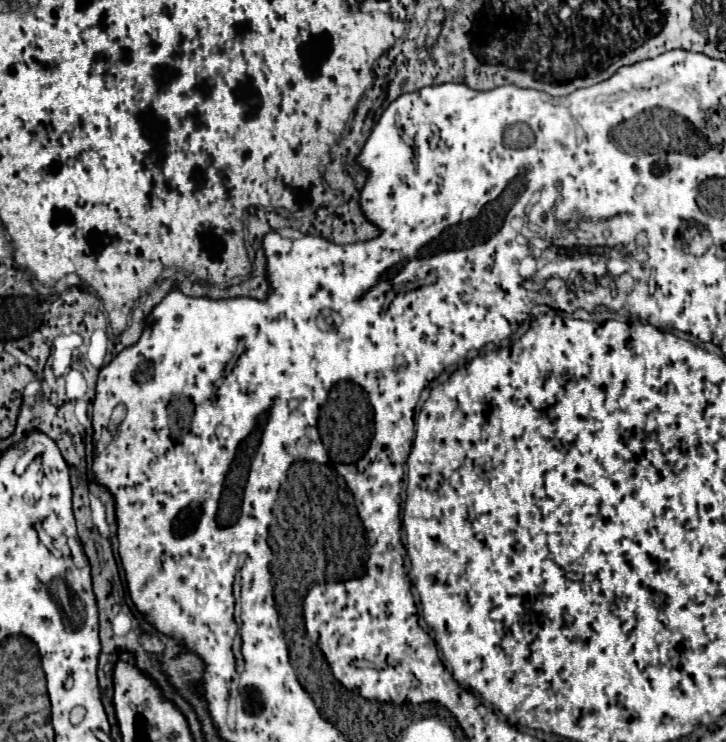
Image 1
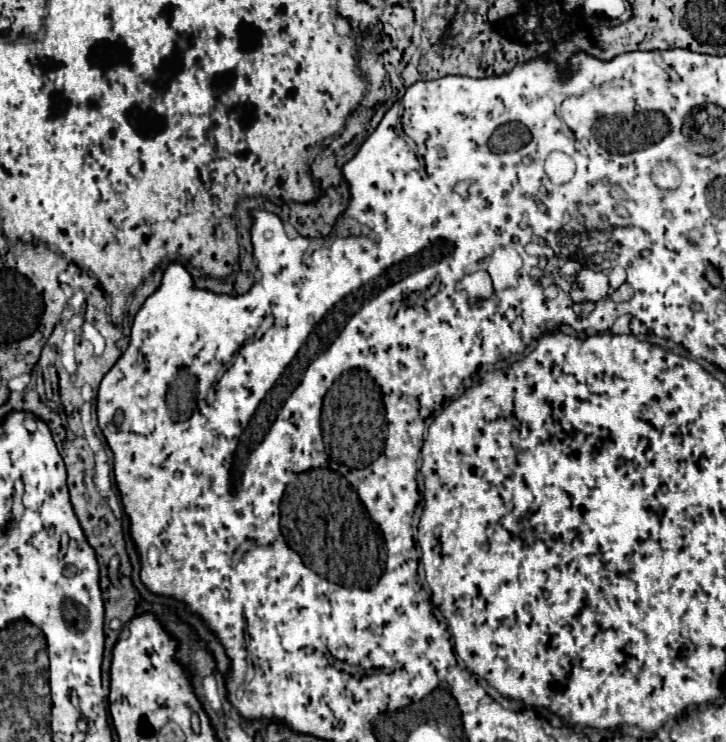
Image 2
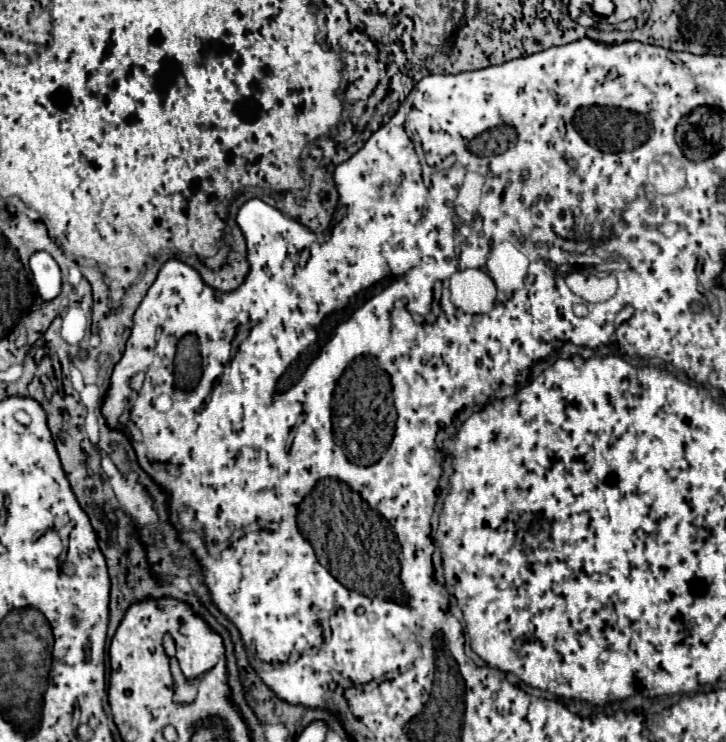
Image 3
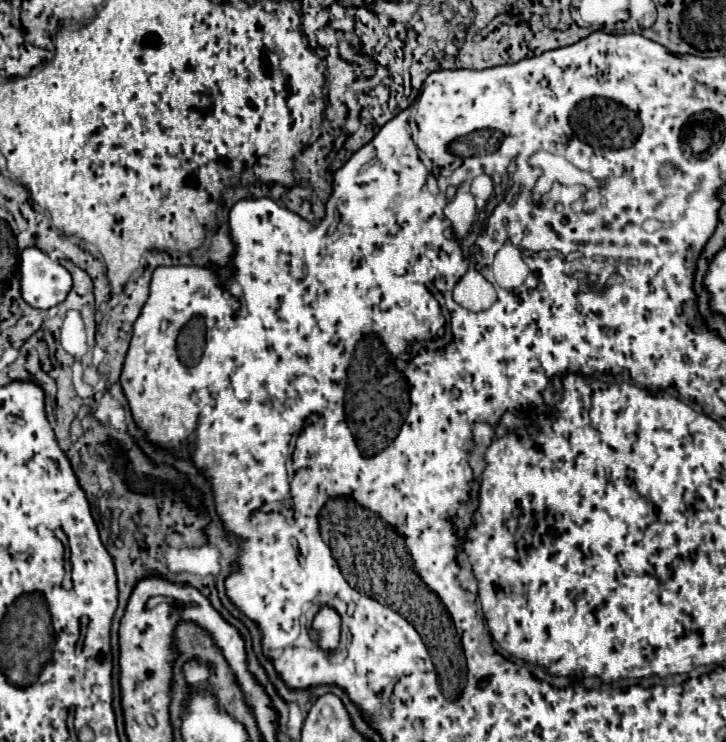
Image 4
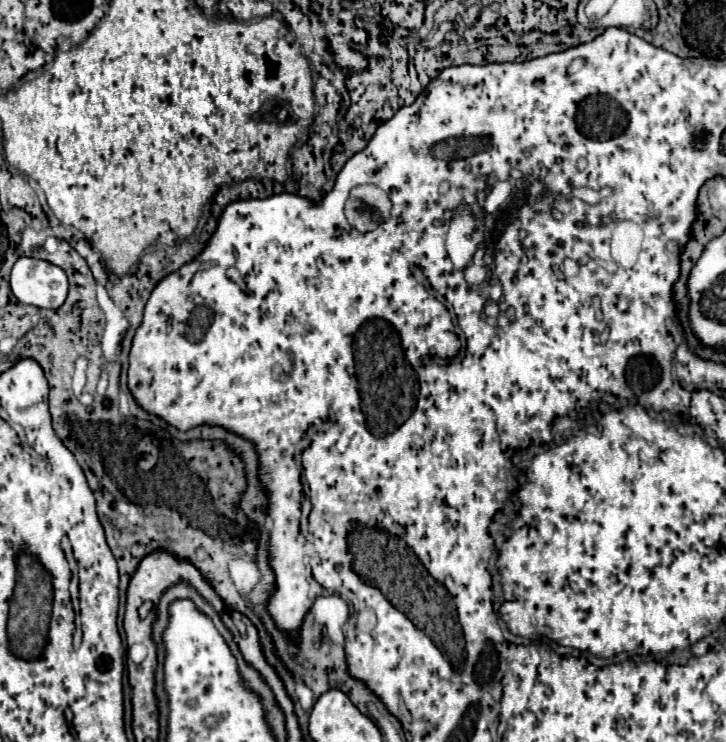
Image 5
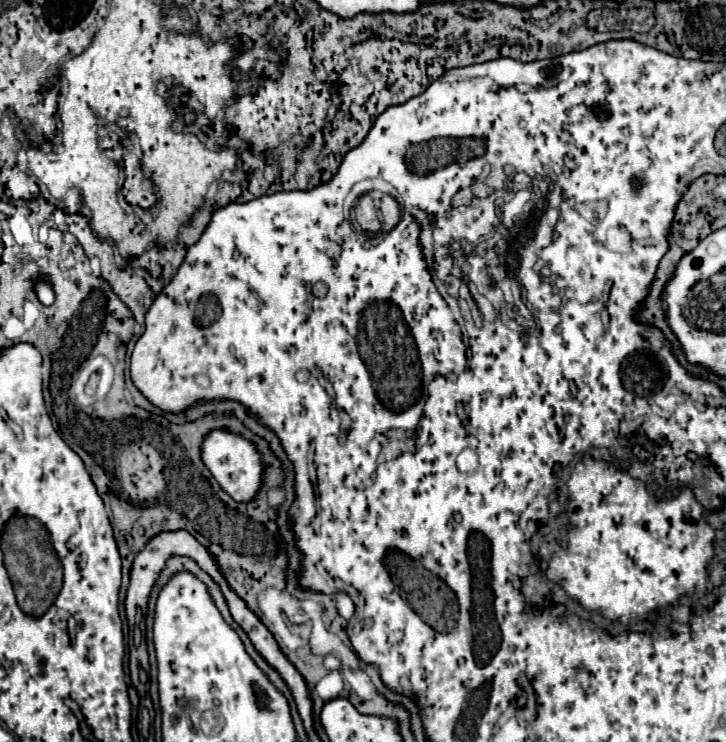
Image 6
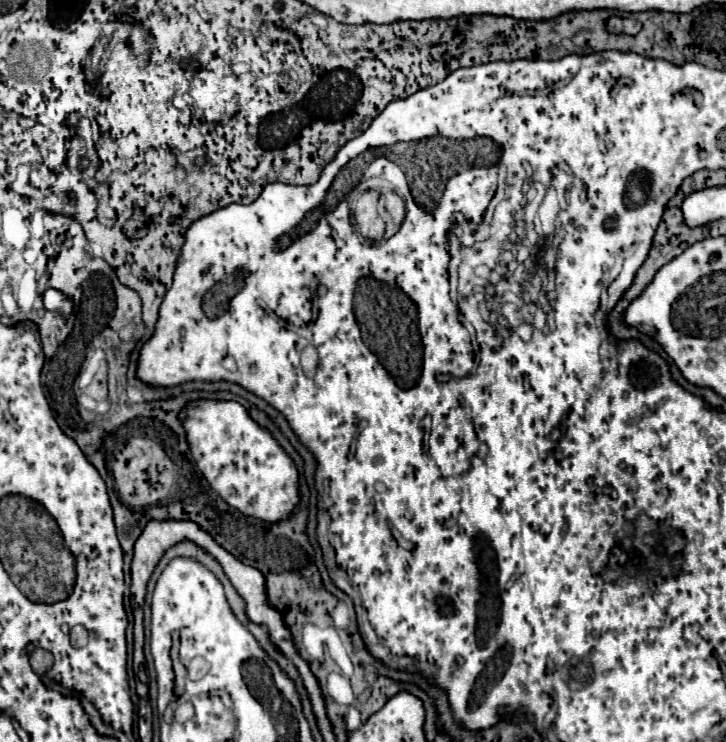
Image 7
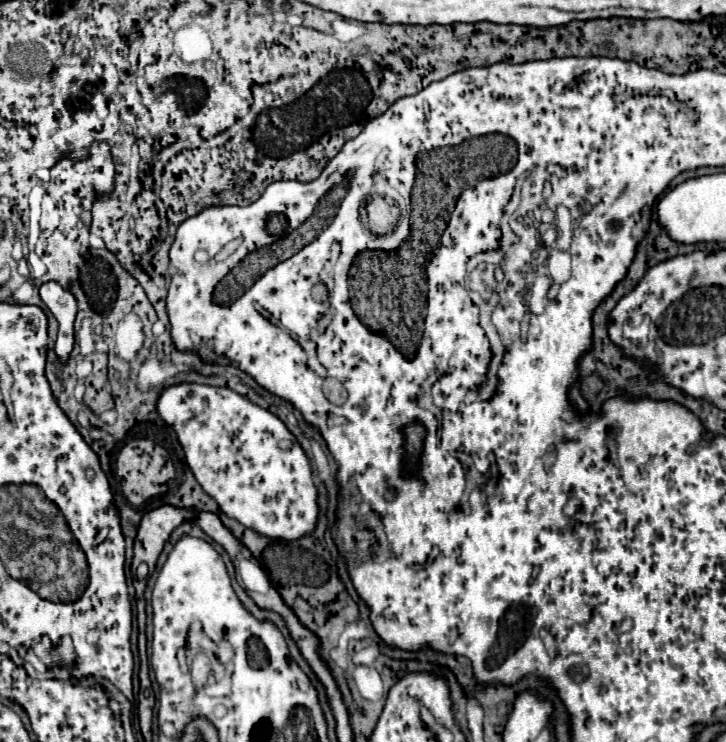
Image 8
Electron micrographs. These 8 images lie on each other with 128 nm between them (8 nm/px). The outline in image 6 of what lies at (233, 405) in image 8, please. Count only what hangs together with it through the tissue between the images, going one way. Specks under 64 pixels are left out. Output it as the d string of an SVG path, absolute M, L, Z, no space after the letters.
M214 430L206 436L202 444L202 460L218 480L218 484L236 500L236 502L250 502L256 490L260 488L260 454L256 452L254 444L242 436L236 436L226 430Z

